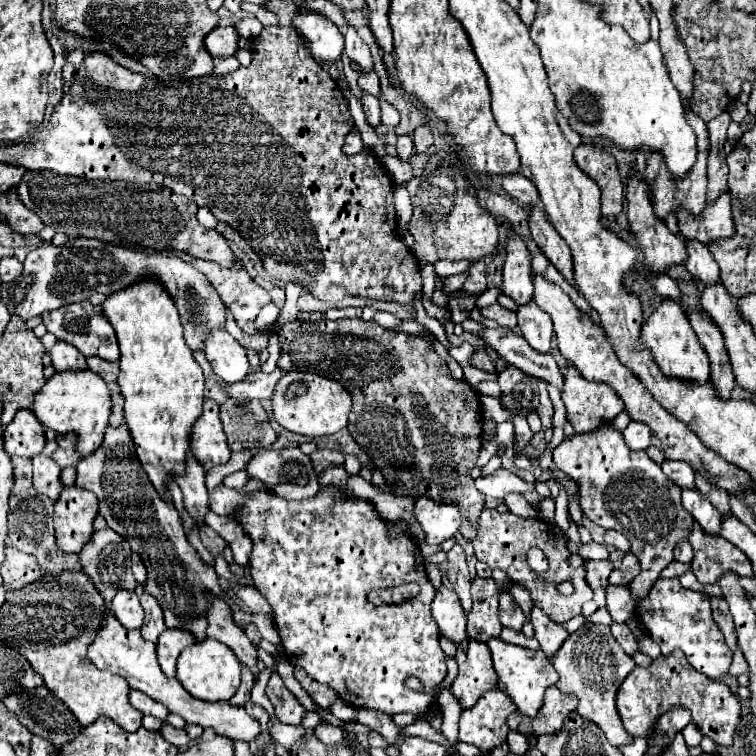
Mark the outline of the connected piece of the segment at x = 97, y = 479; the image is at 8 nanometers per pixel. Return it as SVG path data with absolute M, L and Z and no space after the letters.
M120 425L118 429L108 427L104 447L100 447L100 451L78 463L76 487L96 493L100 503L100 515L106 519L108 527L122 535L130 543L132 551L142 557L148 569L144 589L160 603L168 629L184 629L192 633L196 641L204 641L208 627L206 613L210 609L210 599L206 597L206 593L224 599L230 607L234 623L246 629L246 625L252 621L252 615L242 611L228 597L228 593L218 583L214 567L206 565L196 553L196 549L188 543L180 515L174 505L170 501L162 501L160 495L156 495L152 483L146 479L142 465L136 459L134 443L128 435L126 425Z

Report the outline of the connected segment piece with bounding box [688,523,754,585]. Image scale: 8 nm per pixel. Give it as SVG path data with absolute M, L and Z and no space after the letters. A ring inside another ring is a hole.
M694 523L688 541L694 549L694 559L690 567L700 583L714 585L726 573L736 573L740 577L754 577L748 557L738 547L732 547L732 543L728 543L724 537L704 535L698 523Z

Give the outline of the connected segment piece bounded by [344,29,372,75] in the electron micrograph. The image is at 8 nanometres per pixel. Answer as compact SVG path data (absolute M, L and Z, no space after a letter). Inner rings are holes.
M348 29L346 31L346 57L352 61L352 63L356 63L358 65L358 69L360 69L360 73L364 75L364 73L370 73L372 71L372 57L370 57L370 49L368 49L368 45L358 37L358 33L356 31L352 31L352 29Z

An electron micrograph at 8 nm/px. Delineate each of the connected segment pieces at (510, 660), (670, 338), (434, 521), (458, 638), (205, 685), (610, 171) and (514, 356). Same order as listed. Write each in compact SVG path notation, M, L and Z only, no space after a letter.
M490 639L486 643L490 647L492 653L492 661L494 661L494 669L498 673L498 689L504 691L518 713L528 715L528 717L536 717L536 713L542 707L544 701L544 691L552 685L556 685L558 681L558 673L552 667L552 663L548 663L544 651L532 651L526 647L518 647L518 645L508 645L502 639Z
M666 299L642 325L640 333L642 347L650 349L656 365L660 367L662 375L688 381L692 385L702 385L710 377L710 361L706 351L702 349L696 333L692 331L692 325L686 317L686 313L670 299Z
M428 497L416 501L416 519L422 525L428 545L440 545L456 535L460 527L460 511L454 503L432 503Z
M442 585L436 591L436 597L432 601L432 617L436 619L442 637L446 637L452 643L464 647L464 641L468 639L468 635L466 635L466 617L464 617L460 599L454 593L452 587Z
M206 639L204 643L194 643L188 647L188 651L180 653L178 659L178 669L176 669L176 679L182 683L182 687L196 699L202 701L228 701L236 689L240 687L240 663L236 663L236 655L224 647L224 643Z
M578 145L574 151L574 161L598 183L602 191L602 217L616 217L624 207L624 185L614 155L598 145Z
M484 329L478 333L478 337L490 349L494 349L500 357L508 359L514 367L518 367L520 371L534 375L538 379L544 379L544 381L552 383L558 391L562 391L564 377L552 357L552 353L536 355L528 347L528 343L524 343L522 335L518 335L514 331L506 331L506 329Z

